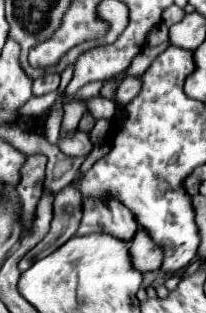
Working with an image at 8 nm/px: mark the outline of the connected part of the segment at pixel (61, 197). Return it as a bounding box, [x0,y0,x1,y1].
[21,185,81,269]

